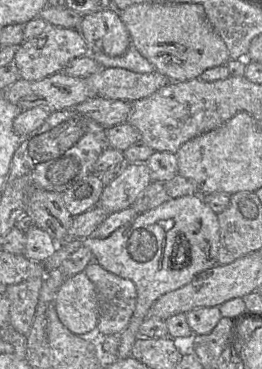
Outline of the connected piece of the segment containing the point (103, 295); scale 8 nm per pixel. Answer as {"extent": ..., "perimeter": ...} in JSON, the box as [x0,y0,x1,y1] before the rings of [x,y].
{"extent":[84,258,137,340],"perimeter":[[[94,258],[84,270],[87,277],[93,282],[98,299],[98,324],[96,332],[90,337],[98,340],[99,337],[120,335],[128,326],[134,313],[137,302],[137,289],[130,279],[125,279],[105,270]]]}

